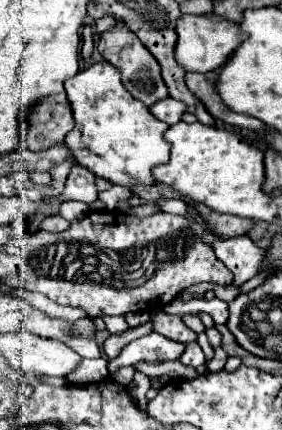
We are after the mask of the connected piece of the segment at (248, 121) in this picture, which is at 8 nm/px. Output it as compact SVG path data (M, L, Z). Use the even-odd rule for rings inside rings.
M216 71L186 73L186 85L200 101L204 101L204 105L212 117L216 117L228 125L234 125L234 127L242 127L242 129L250 129L250 131L264 131L266 125L260 119L242 115L242 113L234 113L232 109L228 109L224 105L224 101L220 99L220 95L216 91L216 79L218 79Z

